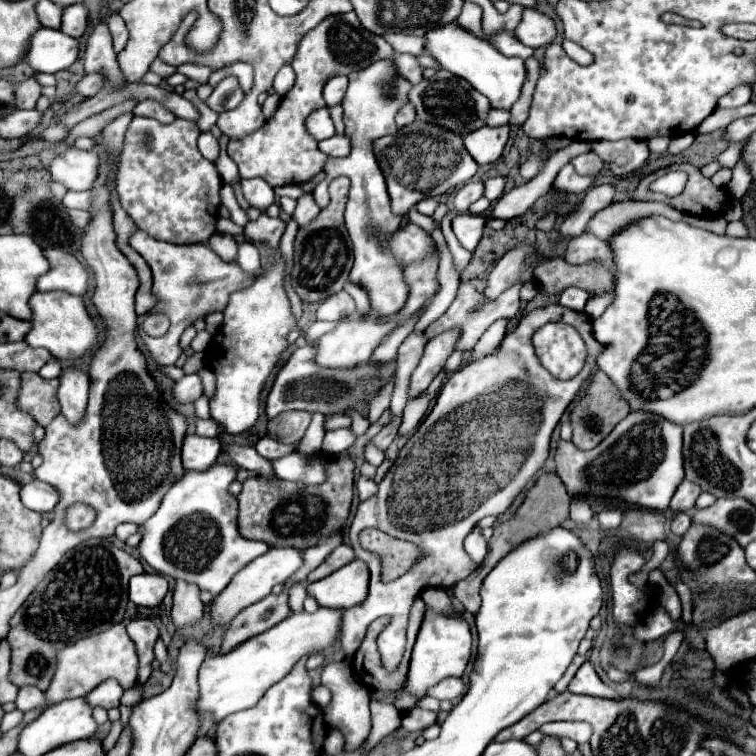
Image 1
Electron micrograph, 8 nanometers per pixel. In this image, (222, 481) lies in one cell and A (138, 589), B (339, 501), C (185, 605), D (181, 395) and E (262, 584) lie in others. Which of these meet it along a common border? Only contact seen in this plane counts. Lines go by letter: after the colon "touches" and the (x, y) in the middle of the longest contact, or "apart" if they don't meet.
A: touches (163, 575)
B: touches (238, 529)
C: touches (188, 582)
D: apart
E: touches (239, 570)

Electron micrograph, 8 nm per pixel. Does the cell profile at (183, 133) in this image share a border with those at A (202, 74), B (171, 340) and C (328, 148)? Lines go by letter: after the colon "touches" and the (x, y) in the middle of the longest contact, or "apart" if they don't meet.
A: apart
B: touches (168, 241)
C: apart

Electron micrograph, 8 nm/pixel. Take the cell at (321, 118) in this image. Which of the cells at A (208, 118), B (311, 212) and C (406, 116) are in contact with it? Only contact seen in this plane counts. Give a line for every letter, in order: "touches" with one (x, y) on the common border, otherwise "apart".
A: apart
B: apart
C: apart

